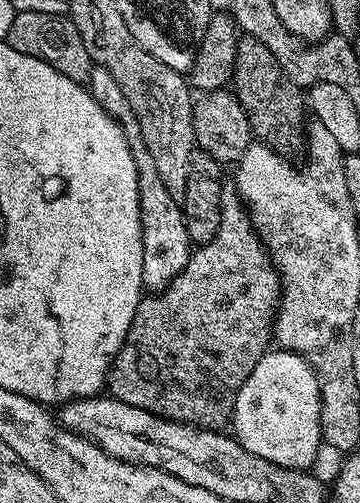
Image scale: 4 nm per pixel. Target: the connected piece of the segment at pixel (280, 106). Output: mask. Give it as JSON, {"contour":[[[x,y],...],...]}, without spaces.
{"contour":[[[241,37],[231,85],[252,125],[252,133],[277,154],[293,156],[306,146],[306,94],[282,68],[282,64],[257,38]]]}

